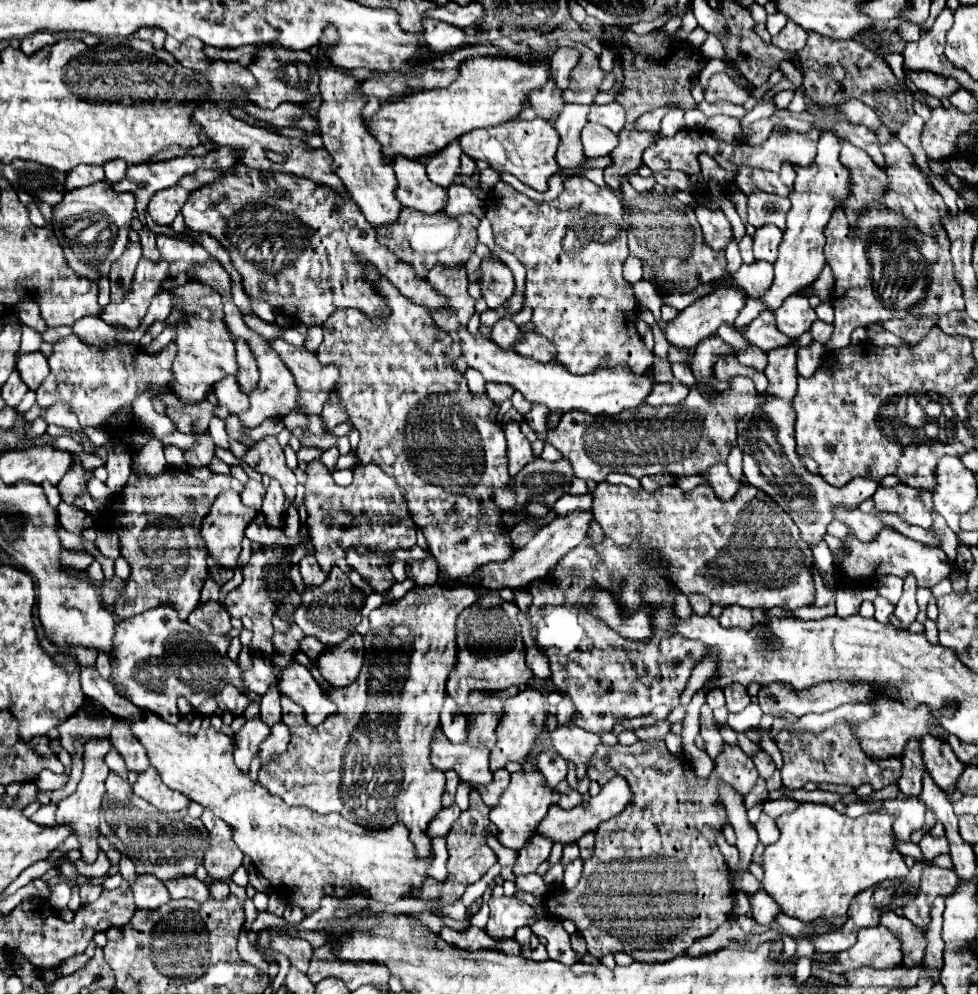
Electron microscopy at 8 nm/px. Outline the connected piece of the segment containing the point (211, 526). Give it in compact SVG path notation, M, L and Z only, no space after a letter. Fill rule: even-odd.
M227 490L215 500L215 504L211 506L211 512L207 514L207 518L201 524L201 534L207 542L209 554L217 560L219 566L225 566L225 568L237 566L237 558L241 552L241 542L245 538L245 530L255 520L255 516L257 516L257 510L245 506L241 502L241 496L235 490Z

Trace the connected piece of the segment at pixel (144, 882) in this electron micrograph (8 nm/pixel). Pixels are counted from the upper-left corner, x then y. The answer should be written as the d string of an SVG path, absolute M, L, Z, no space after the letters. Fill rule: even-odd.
M151 874L137 878L137 882L133 886L133 894L135 894L137 908L143 908L143 910L157 910L159 906L163 906L171 900L165 884Z

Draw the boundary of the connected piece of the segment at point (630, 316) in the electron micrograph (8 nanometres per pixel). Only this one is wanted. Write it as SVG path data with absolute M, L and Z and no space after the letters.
M571 176L571 178L567 178L565 184L563 184L563 188L565 188L563 192L567 192L569 200L577 204L575 208L561 208L561 206L559 206L559 200L553 200L553 202L535 202L535 200L527 198L525 194L521 194L521 192L517 192L517 190L509 190L509 188L511 188L509 184L499 182L499 184L489 192L489 196L487 196L487 200L485 200L485 204L487 204L485 216L489 218L489 222L491 222L491 226L493 226L495 244L501 246L503 250L511 252L513 256L517 256L517 260L519 260L519 262L525 266L525 270L527 270L525 292L523 292L523 308L531 308L531 310L533 310L531 322L535 324L535 332L541 334L541 336L545 336L549 342L553 342L553 344L557 346L557 362L561 362L571 374L591 374L591 372L595 372L597 368L615 368L615 366L619 366L619 364L629 366L631 372L637 374L637 376L643 374L645 368L653 364L653 354L645 348L643 340L639 338L639 334L637 334L637 330L635 330L635 322L637 322L637 298L635 298L635 294L633 294L633 284L627 282L627 280L623 278L623 272L621 272L623 262L625 262L625 258L629 256L629 248L627 248L627 228L629 228L629 226L627 226L627 222L625 222L625 208L623 208L623 204L621 204L621 198L617 198L615 192L609 190L609 188L599 188L599 186L595 186L595 184L593 184L591 180L587 180L585 176Z

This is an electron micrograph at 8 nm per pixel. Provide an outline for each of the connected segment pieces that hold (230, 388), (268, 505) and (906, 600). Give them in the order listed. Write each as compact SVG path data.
M223 380L223 384L215 388L215 396L219 398L219 404L227 406L231 414L241 414L249 408L249 398L239 390L237 380Z
M277 480L271 482L265 500L263 500L263 514L267 516L267 524L273 528L283 526L283 508L285 508L285 494Z
M909 574L909 576L905 578L903 596L901 596L901 600L899 600L897 608L895 608L895 616L903 622L905 628L915 620L915 616L917 616L917 612L919 612L915 594L917 594L917 580L915 580L915 576Z

